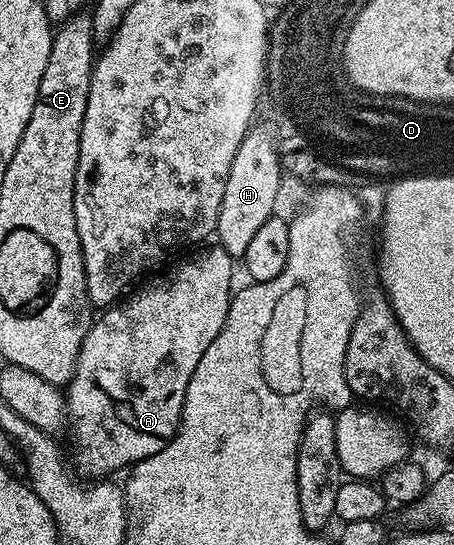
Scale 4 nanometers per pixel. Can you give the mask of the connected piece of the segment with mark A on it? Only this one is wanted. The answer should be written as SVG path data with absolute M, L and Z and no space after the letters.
M213 246L213 248L206 249L205 252L198 253L197 256L190 257L189 260L182 261L177 268L169 270L168 276L154 281L153 284L146 285L145 288L138 289L129 300L121 299L115 306L103 309L93 319L90 330L80 347L74 374L66 385L66 420L70 428L72 424L72 440L76 443L76 464L74 460L74 468L81 477L111 477L113 475L111 472L116 472L119 468L125 467L124 469L127 469L129 466L137 464L139 460L144 460L150 454L158 454L158 450L162 450L176 437L176 433L180 430L180 415L186 398L186 386L190 382L202 354L206 354L206 346L210 346L210 342L214 342L214 338L218 338L218 330L222 330L222 326L226 322L228 303L232 301L234 295L232 264L234 264L234 257L226 249Z

